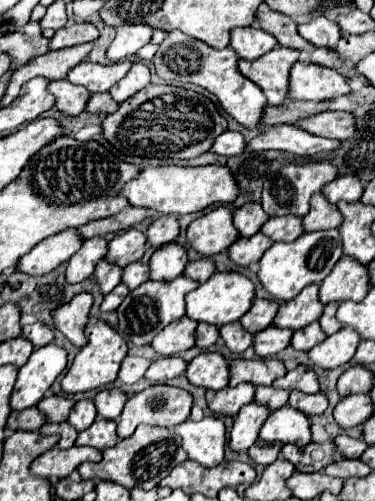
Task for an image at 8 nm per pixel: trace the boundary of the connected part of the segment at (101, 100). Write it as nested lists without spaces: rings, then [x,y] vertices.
[[[102,92],[102,94],[92,94],[86,110],[88,112],[106,112],[106,114],[110,114],[110,112],[116,112],[118,106],[120,104],[116,100],[112,100],[110,92]]]

